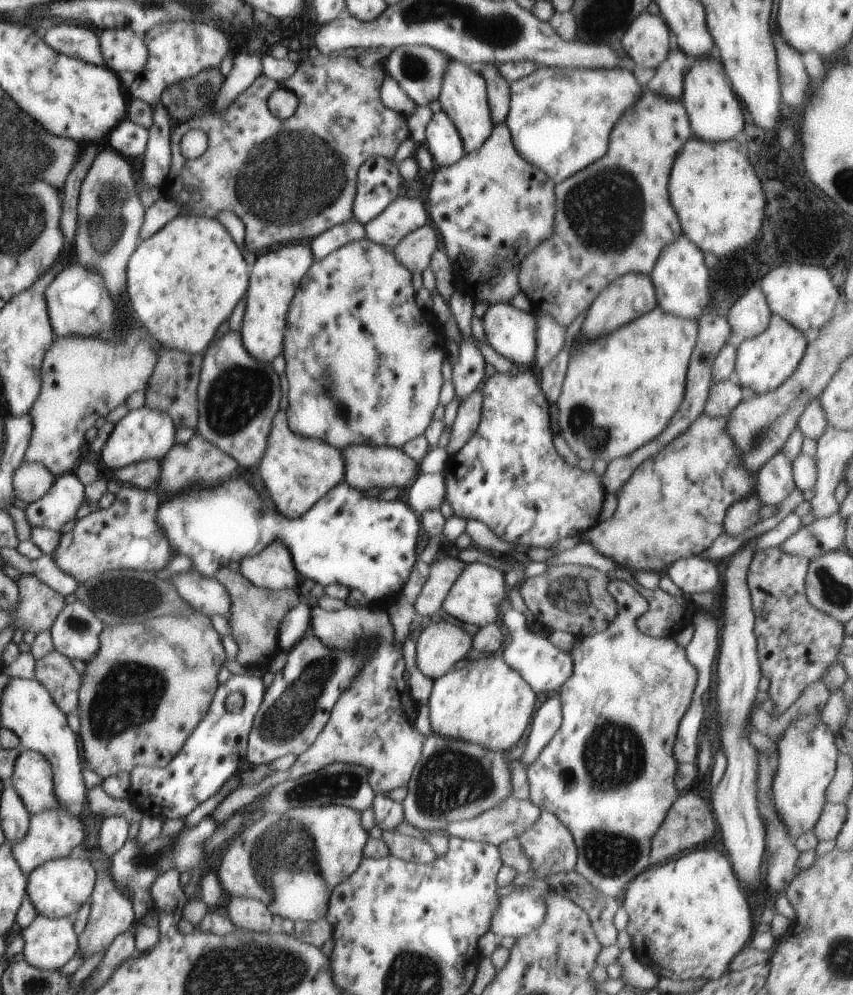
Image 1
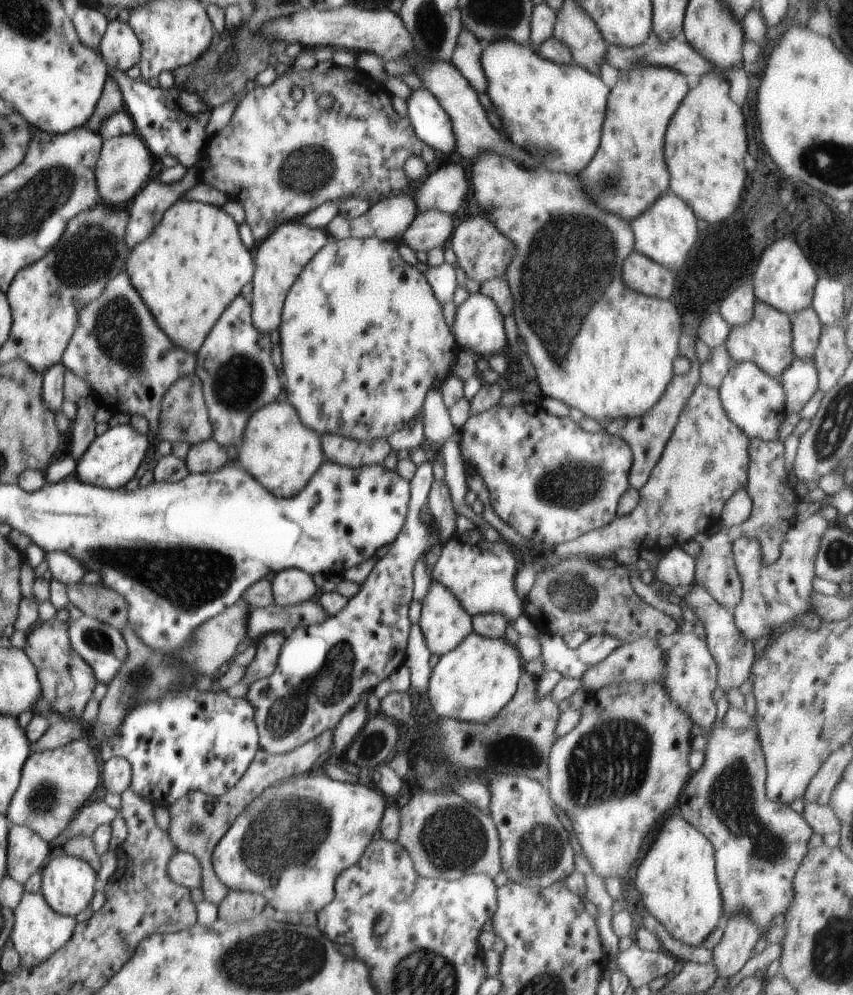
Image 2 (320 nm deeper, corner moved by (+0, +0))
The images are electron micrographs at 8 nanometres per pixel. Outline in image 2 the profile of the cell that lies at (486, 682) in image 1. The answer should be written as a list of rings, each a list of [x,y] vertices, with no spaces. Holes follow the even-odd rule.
[[[473,631],[432,668],[428,700],[439,718],[488,724],[496,720],[512,700],[523,672],[523,662],[516,646],[506,639],[484,638]]]

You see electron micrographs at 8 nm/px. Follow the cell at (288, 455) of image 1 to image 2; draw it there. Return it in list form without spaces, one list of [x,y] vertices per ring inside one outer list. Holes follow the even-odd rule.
[[[283,398],[260,408],[252,414],[245,428],[242,443],[238,446],[238,462],[245,472],[248,472],[261,486],[264,486],[276,498],[292,498],[304,490],[310,478],[320,470],[326,460],[326,454],[322,450],[322,438],[319,433],[310,430],[300,422],[296,410]]]

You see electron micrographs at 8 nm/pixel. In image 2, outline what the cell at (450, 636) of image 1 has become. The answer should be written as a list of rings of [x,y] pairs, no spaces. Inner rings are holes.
[[[432,581],[430,590],[421,604],[422,616],[420,616],[419,626],[432,656],[442,657],[444,654],[448,654],[456,649],[456,646],[460,646],[460,642],[463,642],[464,638],[473,632],[471,617],[464,612],[464,608],[460,606],[454,594],[446,586],[440,585],[440,582]]]

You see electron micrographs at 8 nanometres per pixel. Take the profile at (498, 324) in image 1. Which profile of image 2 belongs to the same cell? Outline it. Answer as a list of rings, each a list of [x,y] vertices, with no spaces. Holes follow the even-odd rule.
[[[470,294],[463,304],[457,306],[456,316],[452,322],[451,334],[458,349],[468,348],[477,358],[489,358],[507,351],[508,338],[504,325],[504,314],[494,301],[484,294]]]

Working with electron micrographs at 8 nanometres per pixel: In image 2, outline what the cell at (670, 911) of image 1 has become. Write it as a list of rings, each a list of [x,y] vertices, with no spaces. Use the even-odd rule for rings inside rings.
[[[670,813],[664,818],[632,881],[642,898],[640,903],[642,908],[658,920],[674,939],[680,940],[685,945],[702,946],[709,934],[724,920],[724,898],[716,877],[714,848],[708,838],[685,822],[680,814]]]

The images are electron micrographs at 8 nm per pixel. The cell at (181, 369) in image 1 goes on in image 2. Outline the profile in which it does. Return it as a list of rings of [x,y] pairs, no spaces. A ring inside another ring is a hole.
[[[194,373],[178,378],[164,392],[158,422],[158,436],[162,441],[167,440],[172,443],[180,441],[188,443],[190,446],[211,439],[212,426],[204,402],[203,385],[200,378]]]

